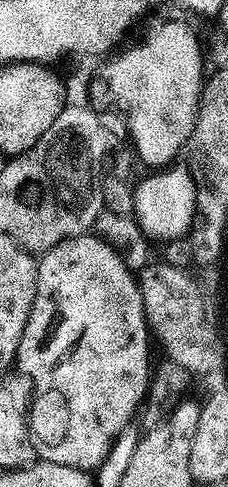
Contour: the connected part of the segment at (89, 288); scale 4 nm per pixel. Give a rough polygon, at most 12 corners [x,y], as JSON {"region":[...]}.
{"region":[[97,235],[38,258],[18,368],[36,458],[94,471],[153,362]]}

